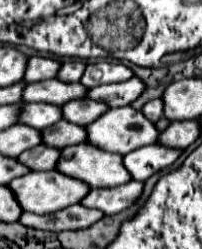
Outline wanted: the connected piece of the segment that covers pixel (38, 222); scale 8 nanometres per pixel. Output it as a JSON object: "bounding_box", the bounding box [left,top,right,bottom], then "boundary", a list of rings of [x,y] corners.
{"bounding_box":[19,204,103,232],"boundary":[[[73,204],[67,206],[59,212],[53,214],[31,214],[31,212],[23,212],[23,216],[19,216],[19,222],[27,228],[35,228],[35,230],[47,230],[47,232],[61,232],[61,230],[81,230],[81,228],[89,228],[91,224],[95,224],[97,220],[103,218],[103,212],[99,210],[89,210],[81,204]]]}

